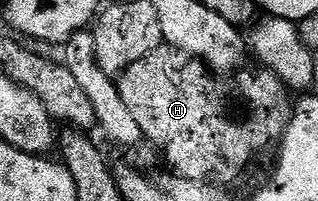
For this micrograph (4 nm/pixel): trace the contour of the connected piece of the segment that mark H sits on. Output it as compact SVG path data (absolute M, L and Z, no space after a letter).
M164 44L137 60L137 64L129 64L129 68L118 75L117 85L125 108L129 108L129 116L137 120L137 128L141 128L144 139L148 143L151 141L167 157L178 177L194 182L228 184L242 176L243 169L258 156L259 150L274 147L291 123L293 98L286 84L271 70L247 69L240 68L222 78L198 58Z

